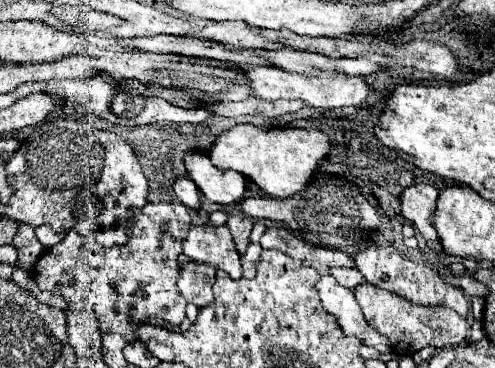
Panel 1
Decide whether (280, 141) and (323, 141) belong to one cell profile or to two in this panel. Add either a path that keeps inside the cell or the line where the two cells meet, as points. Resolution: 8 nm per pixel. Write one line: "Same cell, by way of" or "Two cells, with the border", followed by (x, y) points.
Same cell, by way of (286, 144)

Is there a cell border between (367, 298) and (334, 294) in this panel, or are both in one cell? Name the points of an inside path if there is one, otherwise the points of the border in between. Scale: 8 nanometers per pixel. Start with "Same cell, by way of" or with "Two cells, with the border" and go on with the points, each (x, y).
Two cells, with the border (353, 289), (354, 296), (364, 315), (365, 323), (368, 323), (369, 327), (373, 328), (373, 331), (388, 337), (391, 351)

